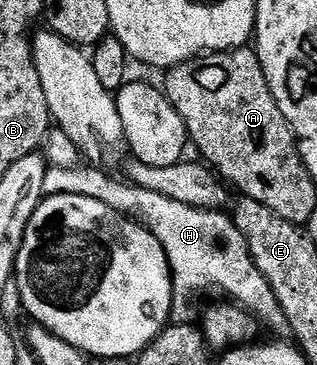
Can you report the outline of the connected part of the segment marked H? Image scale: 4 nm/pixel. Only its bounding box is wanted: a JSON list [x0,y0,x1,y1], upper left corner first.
[43,164,292,340]

